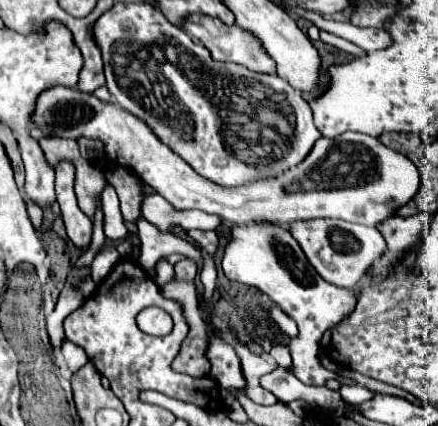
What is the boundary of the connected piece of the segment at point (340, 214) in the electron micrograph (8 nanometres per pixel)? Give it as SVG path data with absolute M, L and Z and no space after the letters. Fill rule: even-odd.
M49 89L47 93L43 93L43 97L39 97L39 105L37 105L37 111L35 111L35 125L39 127L39 129L43 129L45 131L45 135L57 135L57 137L71 137L71 139L79 139L81 135L83 137L89 137L89 139L101 139L103 143L105 143L105 153L107 153L107 157L111 159L111 161L117 161L119 165L123 165L123 167L131 167L143 181L147 181L147 185L151 187L151 189L155 189L161 197L165 197L177 211L183 211L183 209L199 209L199 211L207 211L207 213L215 213L215 215L219 215L219 217L223 217L223 219L227 219L227 221L231 221L231 223L235 223L235 225L257 225L257 223L271 223L271 225L285 225L285 223L291 223L291 221L299 221L299 219L315 219L315 217L333 217L333 219L345 219L345 221L353 221L353 223L363 223L363 225L369 225L369 227L377 227L379 223L383 223L385 219L389 219L389 217L393 217L395 215L395 211L399 209L399 207L403 207L415 193L417 193L417 189L419 189L419 171L417 171L417 167L405 157L405 155L401 155L401 153L397 153L397 151L393 151L393 149L389 149L389 147L385 147L379 139L373 139L373 137L367 137L367 135L361 135L361 133L343 133L343 135L339 135L339 137L331 137L331 139L325 139L325 137L321 137L317 143L315 143L315 147L311 149L311 153L307 155L307 159L301 163L301 165L297 165L297 167L293 167L293 169L289 169L287 173L283 173L283 175L279 175L279 177L275 177L275 179L263 179L263 181L253 181L253 183L247 183L247 185L241 185L241 187L233 187L233 189L229 189L229 187L219 187L219 185L215 185L213 181L207 181L205 177L201 177L201 175L197 175L179 155L175 155L171 149L167 149L153 133L151 133L151 129L143 123L143 121L139 121L135 115L131 115L131 113L127 113L127 111L123 111L119 105L115 105L115 103L103 103L103 101L99 101L95 95L87 95L87 93L79 93L79 89Z

